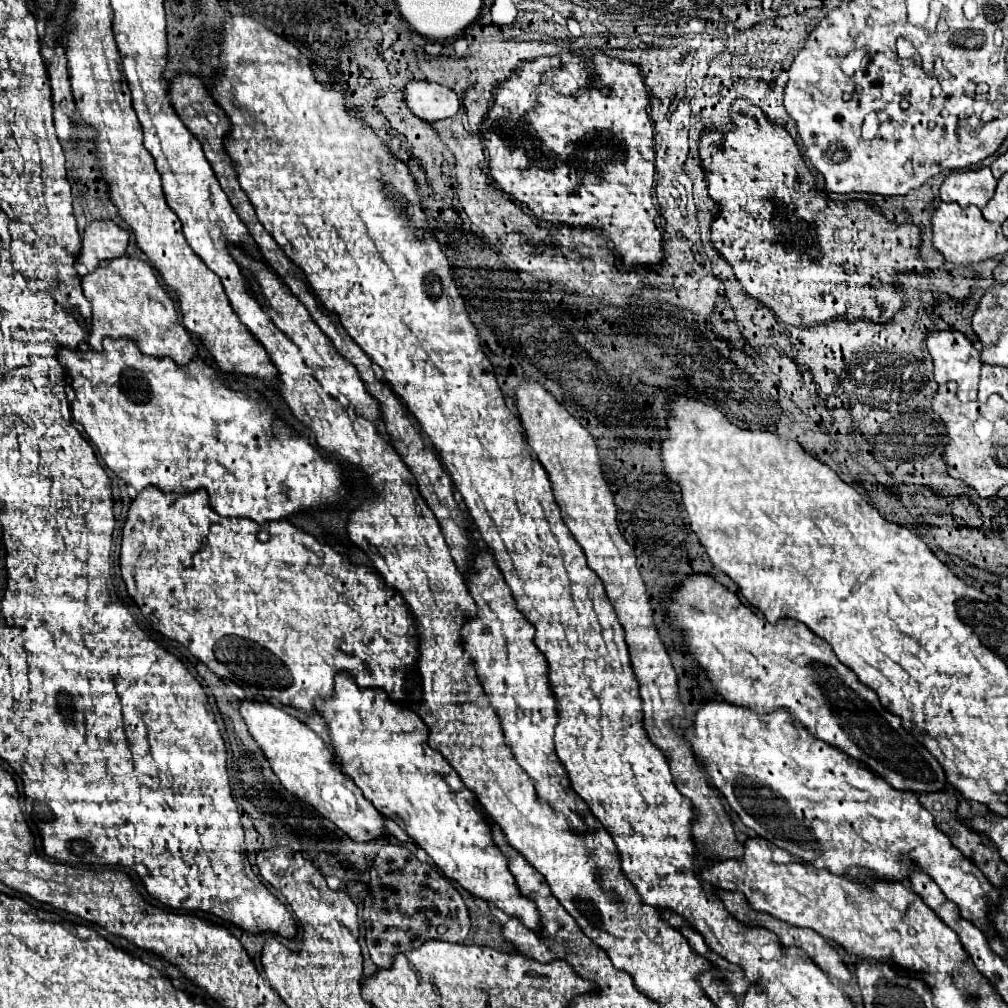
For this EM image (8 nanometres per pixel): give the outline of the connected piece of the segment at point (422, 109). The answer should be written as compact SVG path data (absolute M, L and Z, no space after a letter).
M410 81L406 85L406 103L412 113L426 121L452 117L460 109L460 99L452 89L430 81Z

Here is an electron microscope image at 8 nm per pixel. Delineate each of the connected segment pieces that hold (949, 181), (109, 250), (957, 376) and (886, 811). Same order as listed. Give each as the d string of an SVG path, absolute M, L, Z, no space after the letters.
M988 167L954 171L944 179L940 187L940 197L946 203L960 203L962 207L976 205L982 209L992 199L994 189L996 179Z
M98 221L84 229L78 261L88 271L94 271L100 261L122 257L126 253L126 247L128 233L124 229L120 229L112 221Z
M938 331L928 337L928 351L934 361L934 379L938 385L956 381L958 383L958 399L960 401L972 401L978 395L978 377L982 369L980 351L974 347L974 343L960 331Z
M700 701L692 725L684 729L684 739L690 743L694 757L704 765L712 785L724 795L742 823L754 829L758 837L772 841L780 849L790 851L818 869L830 869L830 873L836 875L858 865L872 871L866 877L904 881L908 877L908 863L916 861L922 871L938 883L942 893L960 907L964 919L984 931L988 929L992 935L996 933L994 927L990 927L986 907L988 901L998 899L996 887L992 887L982 871L936 829L934 817L918 803L918 795L892 789L882 777L864 769L854 757L812 737L812 733L808 733L788 709L774 709L768 715L758 715L748 707L732 705L728 701Z

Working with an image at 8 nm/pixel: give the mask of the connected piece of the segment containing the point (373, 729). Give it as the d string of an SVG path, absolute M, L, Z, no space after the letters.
M336 673L332 697L316 699L314 707L316 713L326 721L330 737L328 747L334 751L334 763L344 775L356 781L356 787L362 789L364 797L372 801L372 805L376 805L384 817L394 819L412 837L412 841L432 857L436 867L448 879L460 883L472 895L492 901L506 915L518 917L526 927L538 929L536 903L520 895L514 875L508 871L506 857L500 853L490 835L488 821L480 811L474 809L476 795L466 789L460 775L452 769L444 755L428 745L428 727L412 707L402 701L392 701L382 689L358 687L350 673Z

